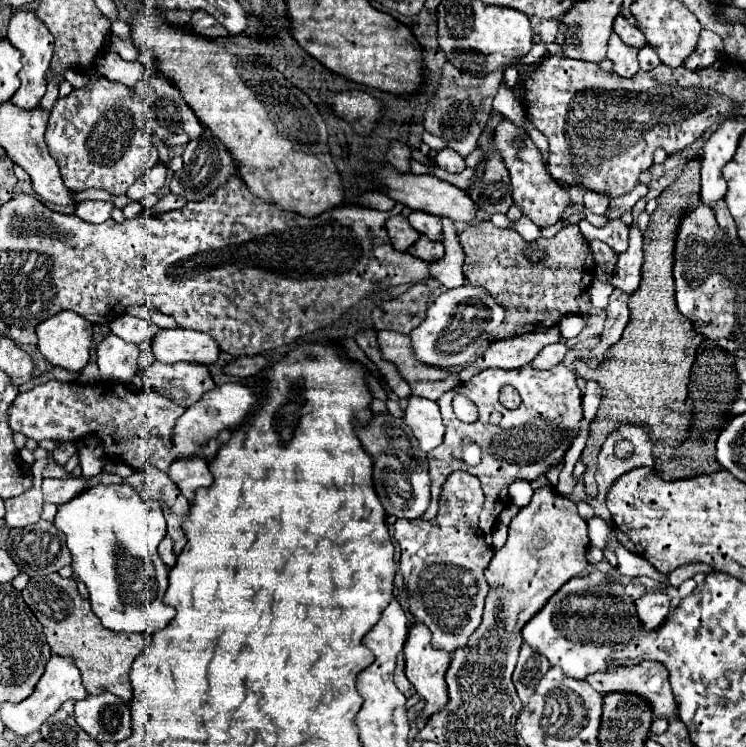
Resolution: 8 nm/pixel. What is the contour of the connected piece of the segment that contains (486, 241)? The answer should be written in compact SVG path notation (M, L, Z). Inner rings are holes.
M478 220L460 234L460 244L466 252L464 276L468 284L486 288L506 314L504 326L490 336L492 342L550 328L558 324L564 314L578 312L576 298L594 280L596 262L576 224L562 228L554 238L526 242L514 228L498 228L488 220ZM524 250L540 250L544 260L532 262Z

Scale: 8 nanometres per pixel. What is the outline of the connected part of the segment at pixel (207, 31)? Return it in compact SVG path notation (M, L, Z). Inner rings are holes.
M196 10L190 18L190 30L192 34L196 36L228 36L226 28L222 24L216 22L216 18L212 18L208 12L202 12L202 10Z

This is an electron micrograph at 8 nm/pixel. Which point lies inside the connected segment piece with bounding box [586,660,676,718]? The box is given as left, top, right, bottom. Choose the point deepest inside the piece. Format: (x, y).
(648, 679)

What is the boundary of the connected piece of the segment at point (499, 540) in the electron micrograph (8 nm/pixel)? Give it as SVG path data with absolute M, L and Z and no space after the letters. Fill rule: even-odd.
M498 523L492 531L493 548L495 550L501 549L506 543L508 536L508 526L502 523Z

